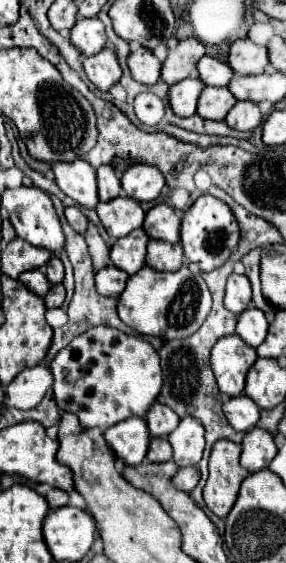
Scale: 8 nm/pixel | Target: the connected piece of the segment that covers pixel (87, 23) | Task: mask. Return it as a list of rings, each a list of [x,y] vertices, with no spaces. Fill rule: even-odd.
[[[81,17],[71,29],[71,45],[77,47],[85,57],[91,57],[101,49],[105,49],[107,37],[103,31],[103,23],[97,17],[95,19]]]

